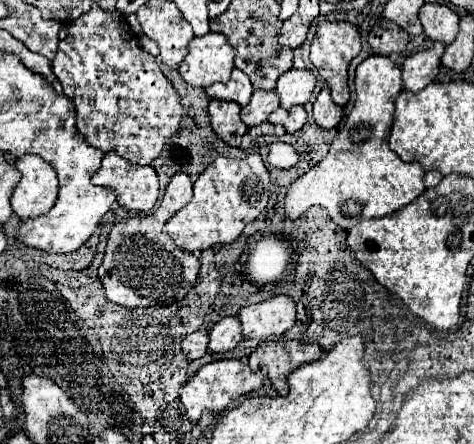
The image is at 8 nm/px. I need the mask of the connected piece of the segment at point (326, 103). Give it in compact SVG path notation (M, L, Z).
M327 87L321 89L321 93L317 95L317 99L313 103L313 117L315 117L315 123L321 129L333 129L333 127L337 127L339 121L341 121L341 117L343 117L343 109L333 103Z

